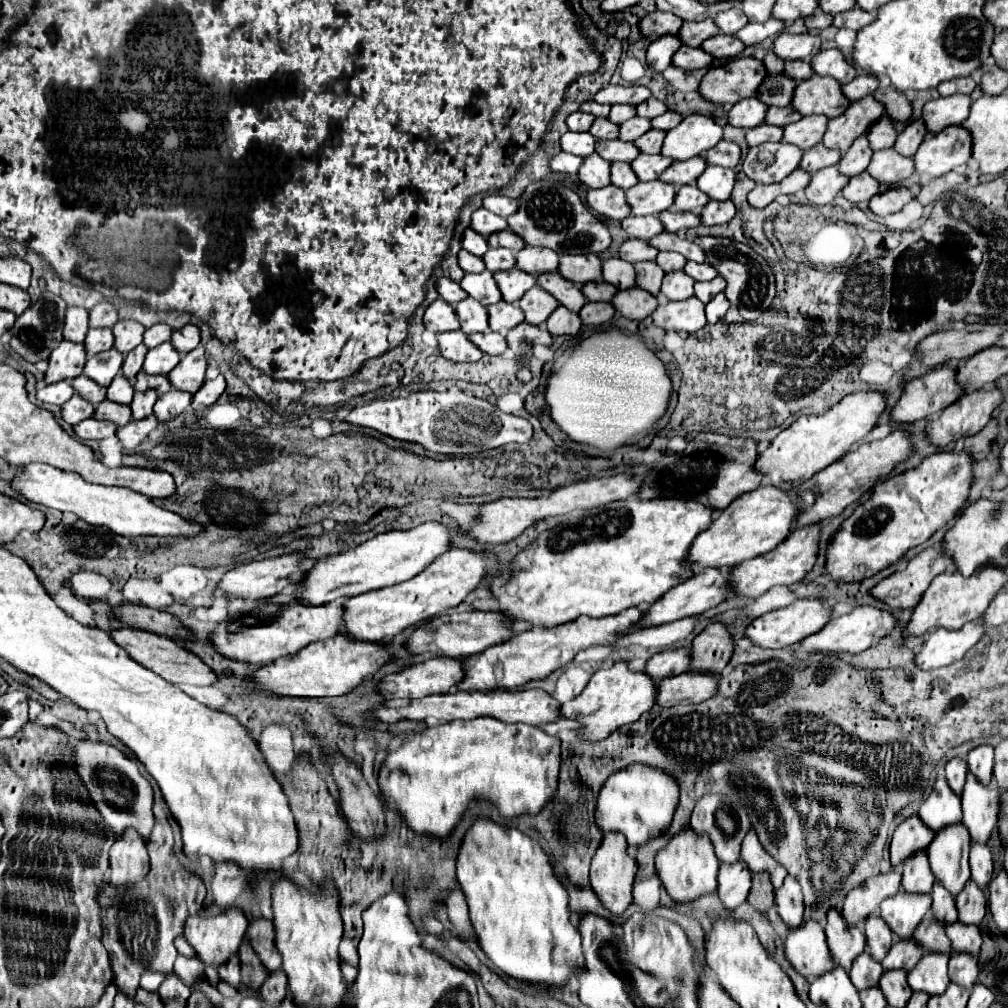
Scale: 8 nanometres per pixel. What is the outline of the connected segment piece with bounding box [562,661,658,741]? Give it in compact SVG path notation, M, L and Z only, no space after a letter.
M618 661L610 667L598 669L588 681L586 689L578 697L562 705L562 715L566 719L574 719L582 723L584 729L582 737L590 741L598 741L608 737L610 731L626 723L632 723L642 713L650 711L656 705L656 695L658 695L658 685L650 675L646 675L644 671L630 671L626 661Z

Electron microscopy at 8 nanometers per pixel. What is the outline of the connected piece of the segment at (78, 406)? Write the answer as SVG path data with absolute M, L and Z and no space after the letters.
M74 395L68 403L62 405L62 417L70 425L78 425L84 419L90 419L94 415L94 405L82 399L80 395Z

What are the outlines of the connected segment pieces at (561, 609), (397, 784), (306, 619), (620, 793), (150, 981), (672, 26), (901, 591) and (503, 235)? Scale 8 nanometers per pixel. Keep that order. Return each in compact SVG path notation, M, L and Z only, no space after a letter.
M622 499L586 511L576 519L568 519L558 527L544 531L522 553L516 555L508 571L492 575L492 591L500 601L500 611L516 621L530 621L534 625L560 625L580 615L606 617L618 615L624 609L646 609L666 591L690 579L694 573L686 567L688 551L698 533L706 531L714 521L714 509L698 501L686 499Z
M476 717L470 721L448 721L426 729L406 741L398 751L392 751L378 777L380 795L392 809L398 809L416 833L446 837L460 821L466 805L474 797L484 797L498 805L500 815L510 819L518 815L536 815L558 791L560 773L560 739L550 737L538 727L524 723L504 723L494 717Z
M278 593L268 599L258 599L252 603L250 611L228 615L212 635L216 651L224 657L248 661L256 665L266 665L278 657L288 657L300 647L306 647L312 641L328 639L338 635L344 629L344 599L336 599L324 605L310 605L298 599L298 593Z
M634 763L630 767L616 771L604 783L598 795L596 823L604 833L608 831L624 833L628 845L636 847L658 837L658 833L664 833L670 827L678 803L680 803L680 785L676 779L672 779L672 775L668 775L664 769L658 767Z
M144 973L144 979L140 979L140 987L146 991L156 991L162 981L164 981L164 975L160 973Z
M654 11L654 13L648 13L640 19L640 33L648 39L656 39L662 35L676 35L680 31L682 23L684 21L672 13Z
M942 543L924 549L914 559L910 559L904 571L896 571L890 577L882 579L872 595L884 599L892 609L916 607L918 599L924 595L932 579L944 571L952 571L954 561L944 555Z
M504 229L504 231L500 231L500 233L492 233L492 235L488 237L488 245L490 245L490 247L508 247L508 249L512 249L512 251L516 251L516 253L526 247L524 239L520 239L520 235L516 235L516 233L510 231L510 229Z

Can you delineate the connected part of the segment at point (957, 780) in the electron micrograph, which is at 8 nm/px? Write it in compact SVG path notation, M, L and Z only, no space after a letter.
M954 757L952 761L948 761L948 765L946 765L946 779L948 779L952 791L956 791L958 795L960 795L962 789L964 789L966 773L968 773L968 763L966 763L964 759Z

